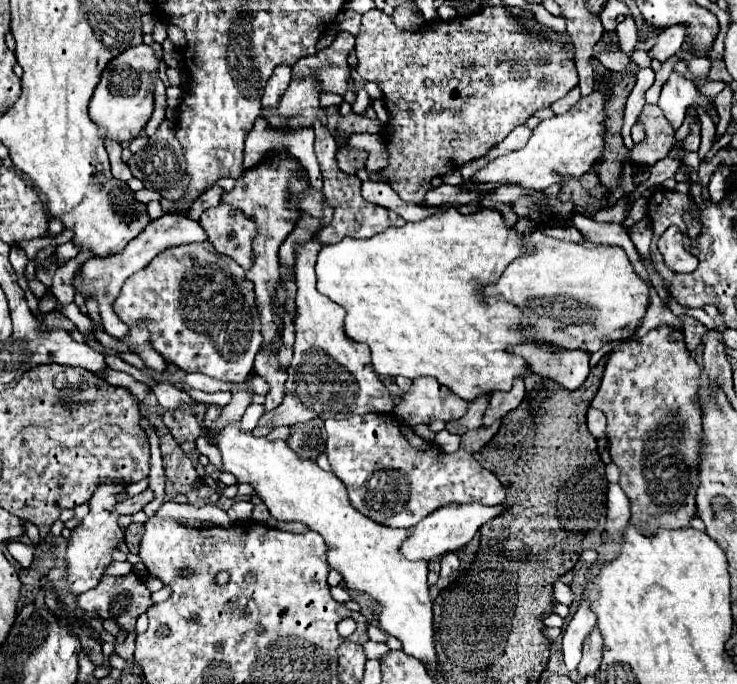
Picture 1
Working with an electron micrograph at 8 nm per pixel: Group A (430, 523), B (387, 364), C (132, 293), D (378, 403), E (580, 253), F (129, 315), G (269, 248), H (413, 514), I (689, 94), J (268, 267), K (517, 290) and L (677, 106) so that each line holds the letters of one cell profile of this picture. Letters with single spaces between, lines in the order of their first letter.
A
B
C F
D
E K
G J
H
I L

